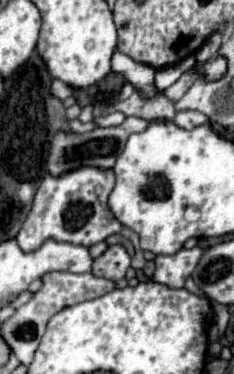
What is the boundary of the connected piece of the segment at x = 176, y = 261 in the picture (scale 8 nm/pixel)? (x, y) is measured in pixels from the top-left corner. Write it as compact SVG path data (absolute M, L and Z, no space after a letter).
M195 246L191 250L183 248L171 256L157 256L153 280L159 284L167 284L171 288L183 288L185 280L193 274L203 252L205 252L203 248Z

